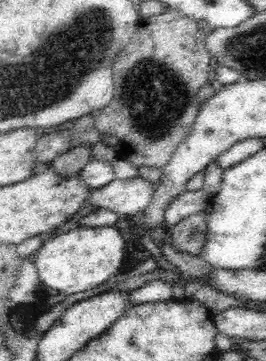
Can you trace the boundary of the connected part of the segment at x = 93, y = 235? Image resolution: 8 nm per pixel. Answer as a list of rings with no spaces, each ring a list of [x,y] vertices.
[[[115,226],[77,227],[46,240],[32,255],[39,281],[59,293],[88,291],[124,271],[126,241]]]

